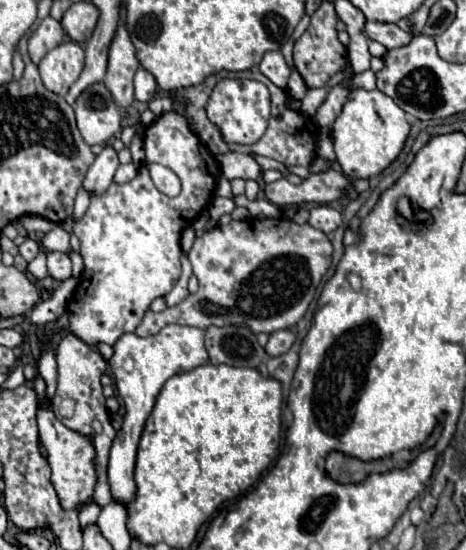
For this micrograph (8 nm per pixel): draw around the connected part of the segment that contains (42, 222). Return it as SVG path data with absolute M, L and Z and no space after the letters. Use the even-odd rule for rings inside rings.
M20 216L16 222L22 228L26 228L26 232L48 232L56 226L56 224L48 222L46 218L40 218L40 216Z

